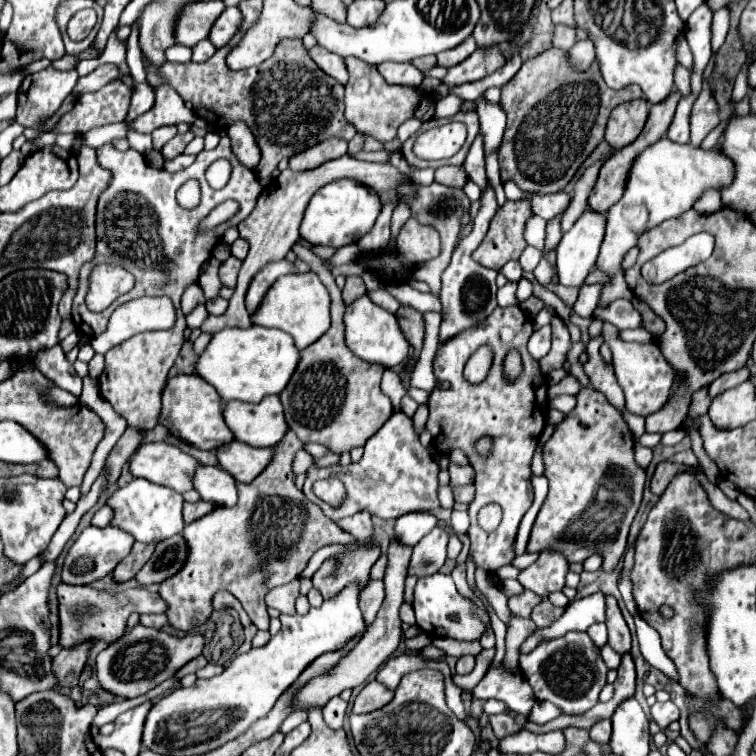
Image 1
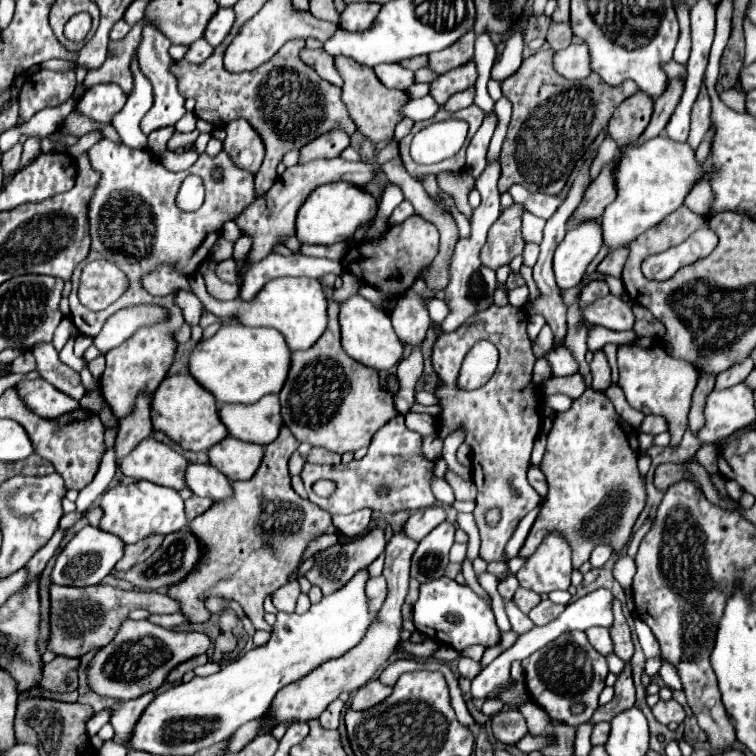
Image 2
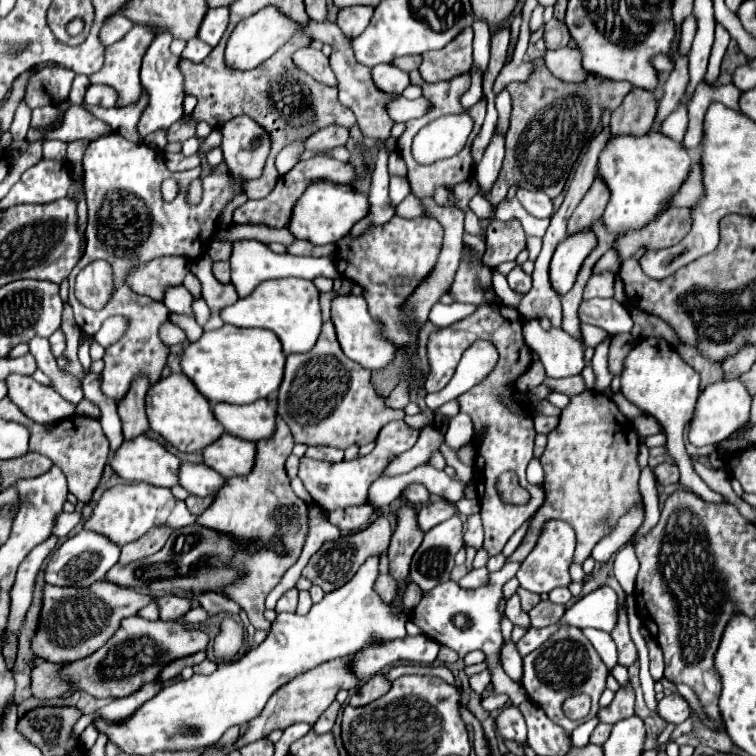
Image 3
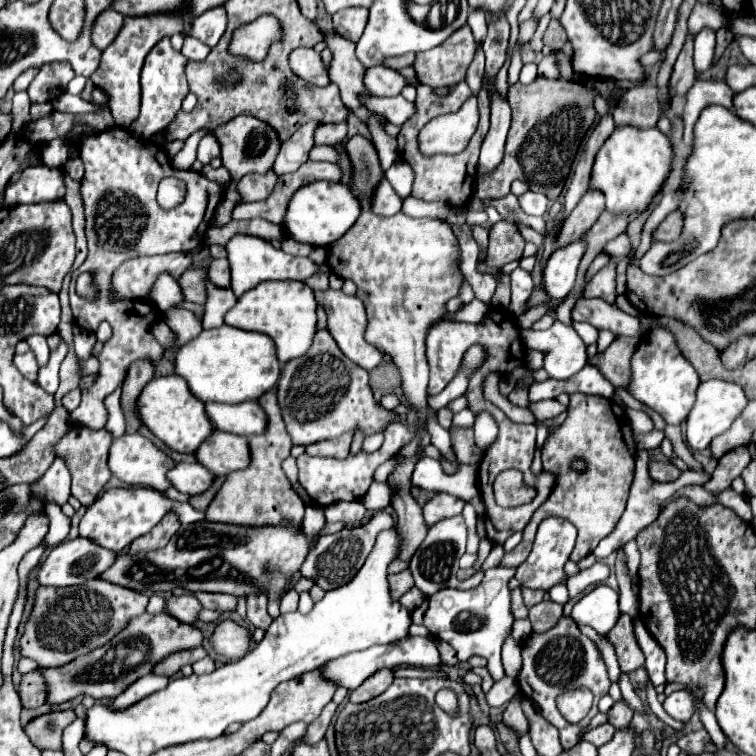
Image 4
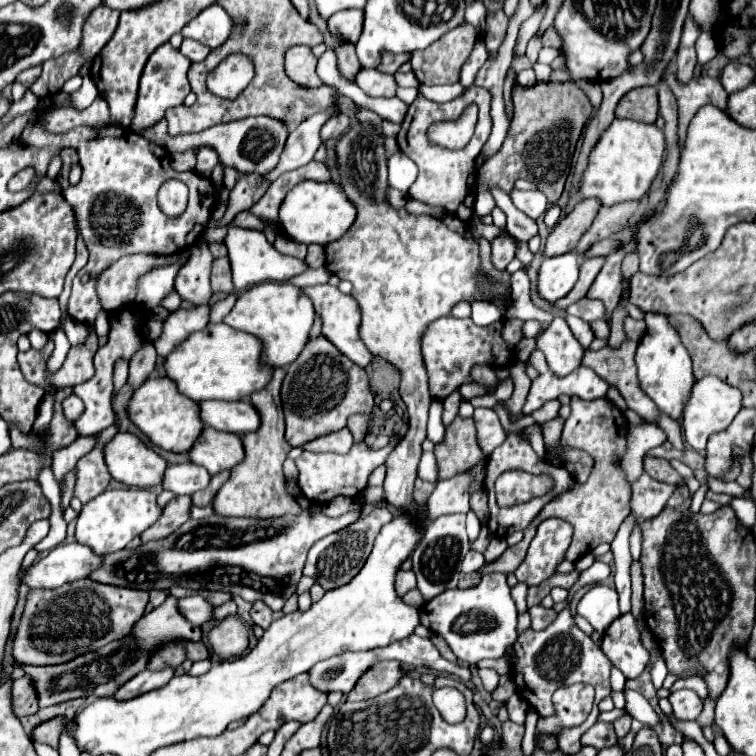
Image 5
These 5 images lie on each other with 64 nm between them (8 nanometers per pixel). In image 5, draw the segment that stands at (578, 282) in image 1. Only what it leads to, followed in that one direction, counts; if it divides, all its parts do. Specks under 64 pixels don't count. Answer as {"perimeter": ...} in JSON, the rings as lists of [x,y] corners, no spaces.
{"perimeter":[[[576,250],[546,258],[542,262],[540,274],[538,274],[540,296],[546,298],[548,302],[554,302],[554,300],[566,296],[578,280],[578,268],[580,268],[580,264],[578,264]]]}

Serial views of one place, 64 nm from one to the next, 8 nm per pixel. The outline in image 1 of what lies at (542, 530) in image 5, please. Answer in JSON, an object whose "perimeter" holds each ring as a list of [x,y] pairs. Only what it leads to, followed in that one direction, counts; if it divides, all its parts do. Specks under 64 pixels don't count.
{"perimeter":[[[540,552],[540,558],[526,570],[520,572],[518,580],[526,590],[536,592],[546,598],[552,592],[564,588],[564,576],[568,572],[568,562],[558,552]]]}

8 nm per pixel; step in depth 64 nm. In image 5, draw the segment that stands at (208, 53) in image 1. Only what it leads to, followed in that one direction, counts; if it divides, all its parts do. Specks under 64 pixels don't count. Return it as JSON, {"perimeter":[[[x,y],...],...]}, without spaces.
{"perimeter":[[[184,38],[182,46],[180,46],[180,52],[186,58],[190,58],[192,62],[202,62],[210,54],[210,48],[200,44],[200,42],[196,42],[196,40],[192,40],[192,38]]]}

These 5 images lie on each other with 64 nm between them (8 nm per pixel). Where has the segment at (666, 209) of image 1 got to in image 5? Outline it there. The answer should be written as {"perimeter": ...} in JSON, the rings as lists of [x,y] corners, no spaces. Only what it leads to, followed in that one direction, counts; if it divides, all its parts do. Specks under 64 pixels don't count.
{"perimeter":[[[616,118],[608,128],[608,132],[604,132],[604,136],[592,148],[584,180],[580,180],[580,192],[576,194],[576,200],[568,202],[566,212],[570,212],[576,202],[592,196],[600,198],[604,206],[614,206],[618,202],[628,202],[628,200],[640,200],[650,192],[650,186],[662,168],[664,150],[666,150],[664,134],[654,124]]]}

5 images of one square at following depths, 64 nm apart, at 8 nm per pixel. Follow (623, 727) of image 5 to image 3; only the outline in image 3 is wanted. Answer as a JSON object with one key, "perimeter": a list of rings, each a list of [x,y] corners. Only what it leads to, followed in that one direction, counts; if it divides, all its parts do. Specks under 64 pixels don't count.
{"perimeter":[[[628,682],[620,686],[610,706],[600,708],[598,720],[614,724],[616,720],[622,720],[622,716],[632,716],[632,714],[634,714],[634,690],[632,690],[632,684]]]}

